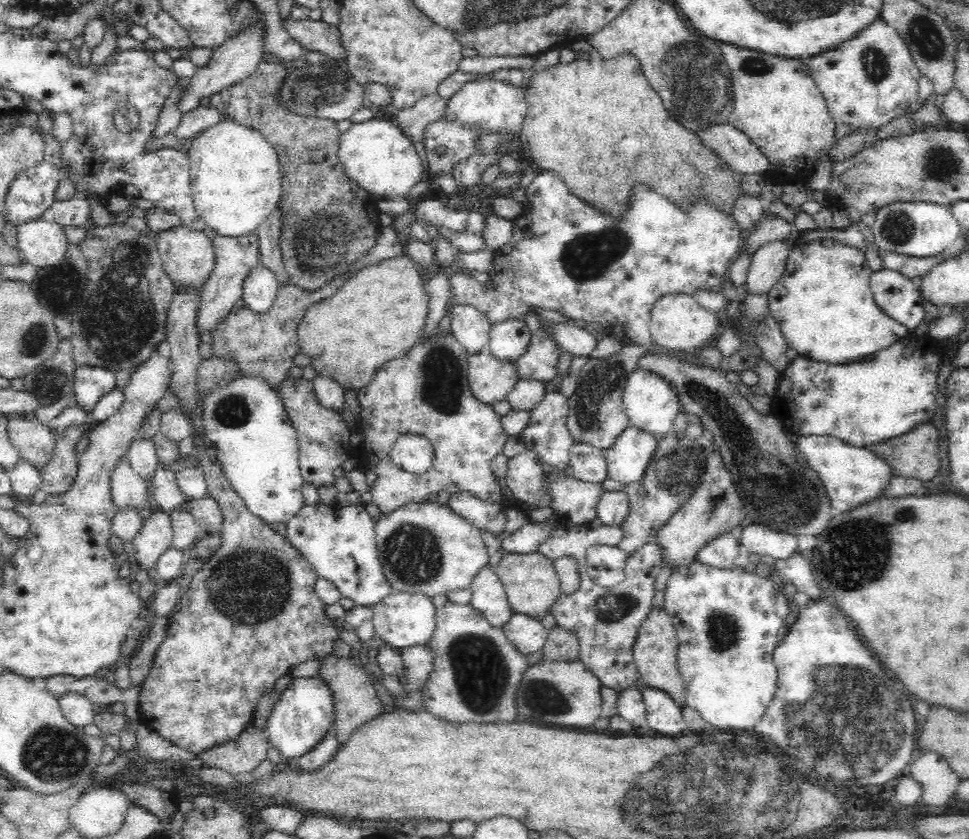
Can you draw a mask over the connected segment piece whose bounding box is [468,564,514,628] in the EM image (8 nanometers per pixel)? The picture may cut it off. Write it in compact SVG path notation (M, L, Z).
M489 564L471 578L468 590L471 591L470 604L482 611L493 627L502 628L513 615L504 585Z

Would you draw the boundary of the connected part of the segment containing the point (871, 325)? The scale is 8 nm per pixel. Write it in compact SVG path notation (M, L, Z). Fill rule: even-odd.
M830 238L814 240L798 249L789 250L784 274L768 293L769 313L780 325L780 331L788 343L787 348L794 348L802 357L839 365L858 362L862 356L872 352L876 354L878 350L906 338L910 333L906 325L890 318L874 301L869 285L872 273L864 252Z

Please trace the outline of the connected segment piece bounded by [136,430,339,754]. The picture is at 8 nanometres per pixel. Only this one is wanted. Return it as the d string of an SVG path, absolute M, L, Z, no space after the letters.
M193 430L193 446L198 451L197 457L200 459L199 466L203 468L206 475L207 491L209 495L216 500L221 508L223 514L223 523L221 524L220 536L222 536L222 544L216 550L216 554L212 556L212 560L204 562L204 566L198 570L198 574L194 574L188 592L185 592L180 599L180 609L169 619L169 625L166 629L166 638L162 641L162 645L156 657L154 658L153 666L151 667L149 676L141 685L141 694L139 696L139 712L136 720L139 724L146 726L148 729L156 731L162 735L164 739L172 742L172 744L181 748L182 751L190 753L201 753L203 750L220 746L230 740L234 740L244 732L252 722L252 714L255 714L256 706L260 702L260 698L266 693L274 691L275 683L278 679L289 675L291 669L303 663L310 661L320 661L327 655L332 654L332 646L338 640L338 633L334 628L334 620L326 614L326 605L324 604L316 591L314 591L314 584L317 578L314 567L303 557L303 554L292 546L289 538L280 535L274 531L268 523L265 523L254 515L248 507L246 507L244 500L238 496L234 487L227 481L227 478L220 476L218 480L218 467L214 467L214 462L210 461L210 454L207 447L203 444L200 434L197 430Z

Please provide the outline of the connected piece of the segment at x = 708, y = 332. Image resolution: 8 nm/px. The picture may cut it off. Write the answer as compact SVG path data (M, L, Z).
M680 293L666 294L653 304L649 332L651 340L657 346L670 350L692 351L698 349L698 346L705 346L717 340L718 318L712 310L703 308L696 296Z

